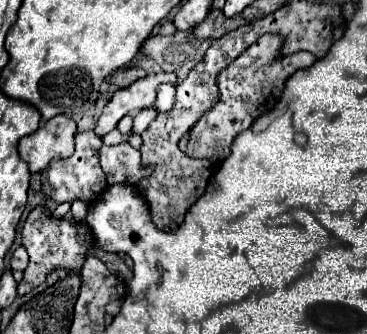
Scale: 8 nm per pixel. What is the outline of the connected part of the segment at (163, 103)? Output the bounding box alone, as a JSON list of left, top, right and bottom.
[154,85,176,111]

